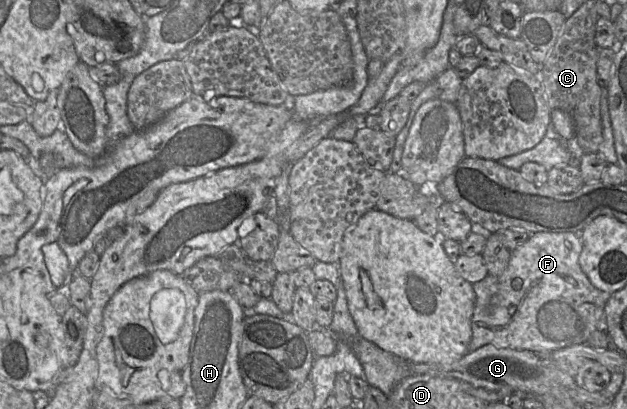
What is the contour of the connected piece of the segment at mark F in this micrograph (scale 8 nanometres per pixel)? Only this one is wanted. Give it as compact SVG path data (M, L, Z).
M536 232L510 253L510 260L500 276L487 275L474 283L476 296L472 316L472 338L469 352L485 345L532 351L540 356L573 345L586 344L595 330L606 332L605 304L610 294L595 288L579 265L581 233Z

